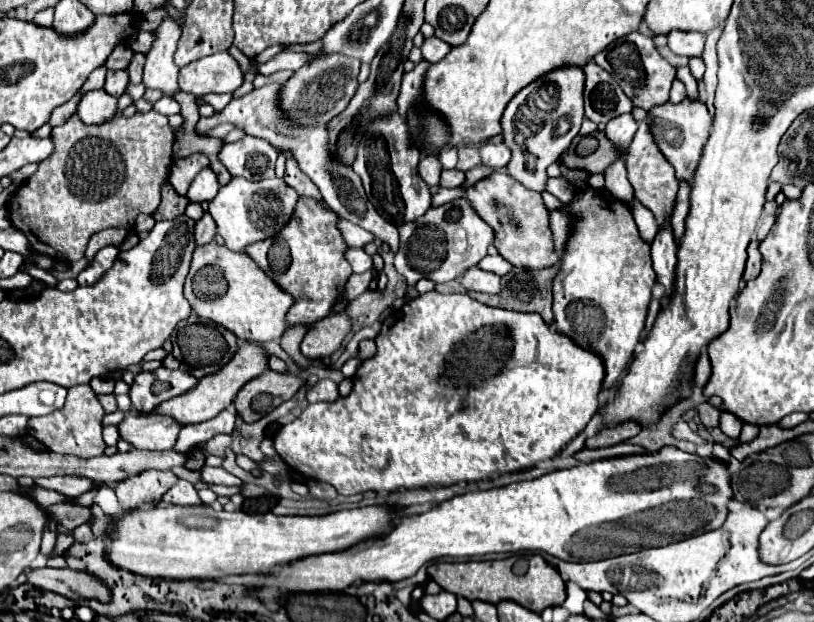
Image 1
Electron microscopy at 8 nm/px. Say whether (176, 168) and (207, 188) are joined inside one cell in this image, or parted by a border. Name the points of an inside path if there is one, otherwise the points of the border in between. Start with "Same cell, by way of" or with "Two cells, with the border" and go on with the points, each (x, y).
Two cells, with the border (187, 193), (189, 187), (193, 184), (193, 179), (197, 177), (197, 175), (205, 167), (210, 166)

